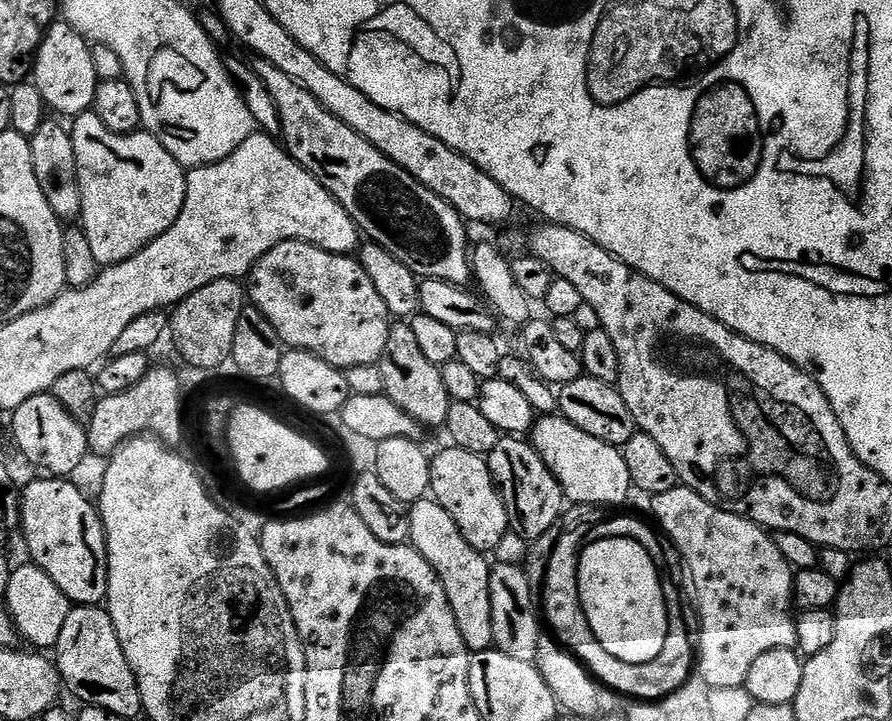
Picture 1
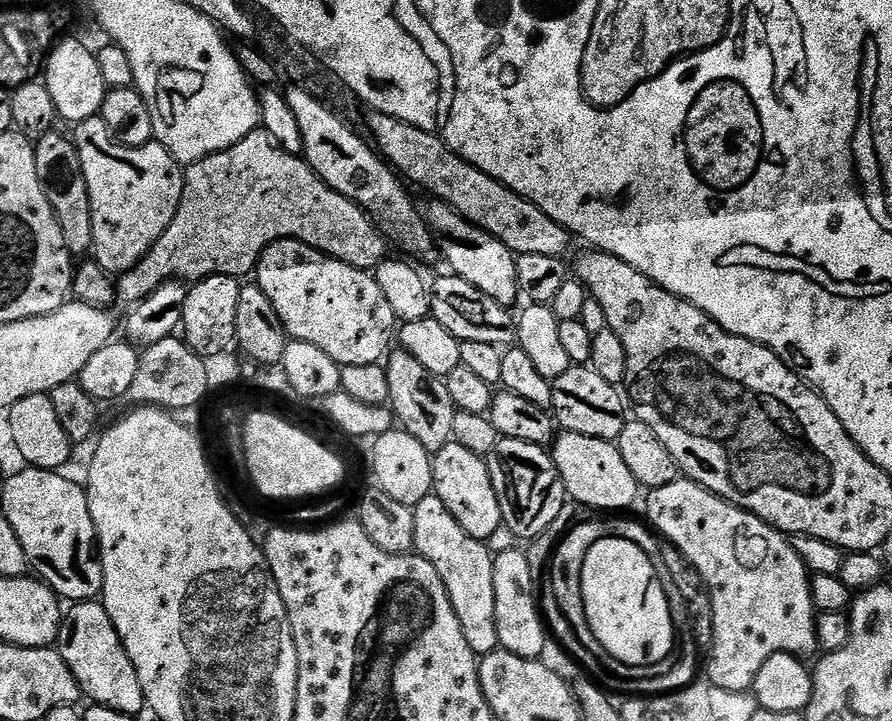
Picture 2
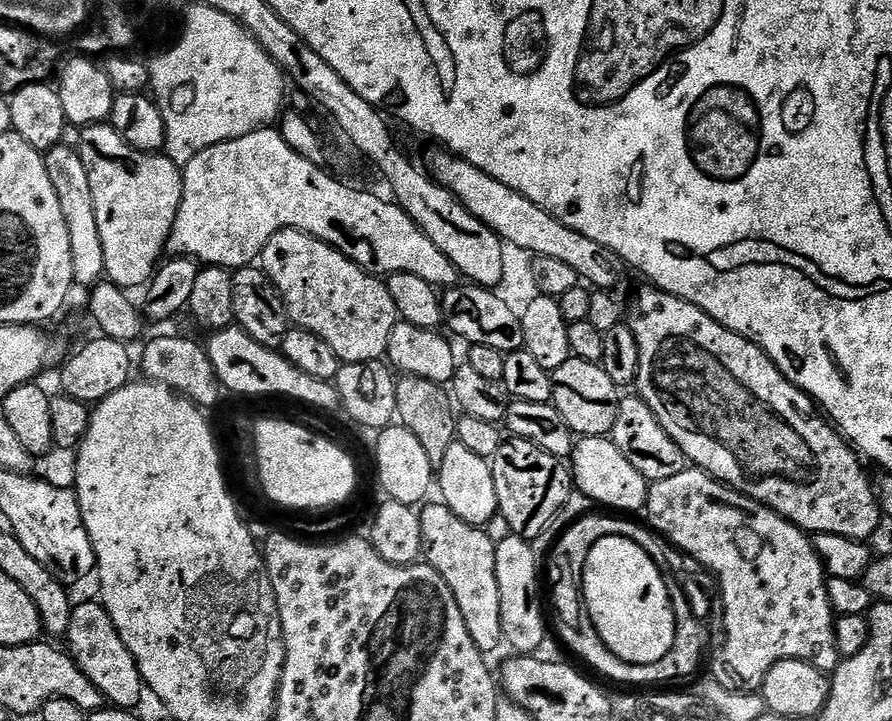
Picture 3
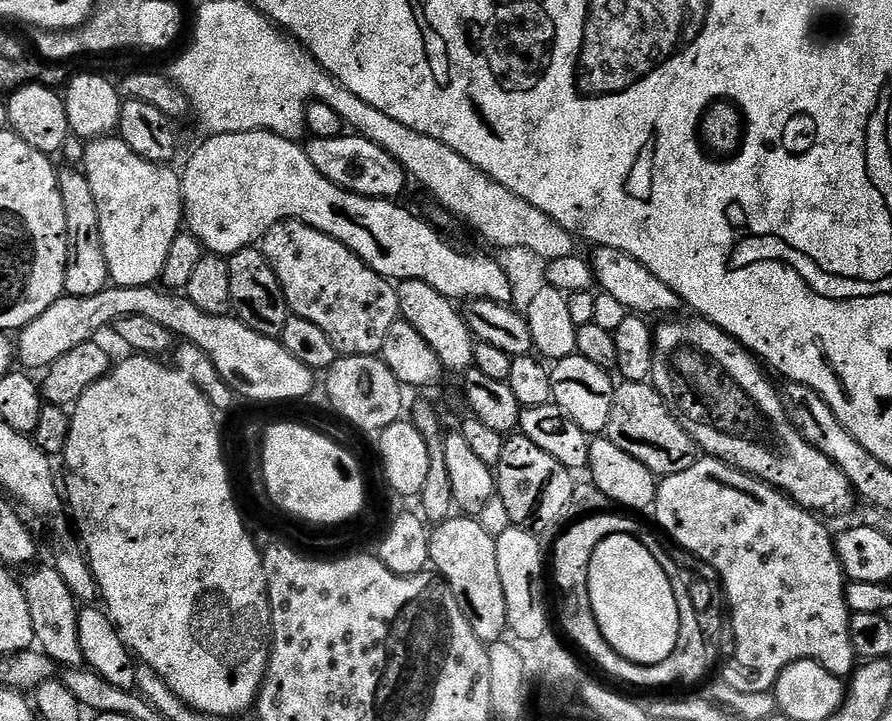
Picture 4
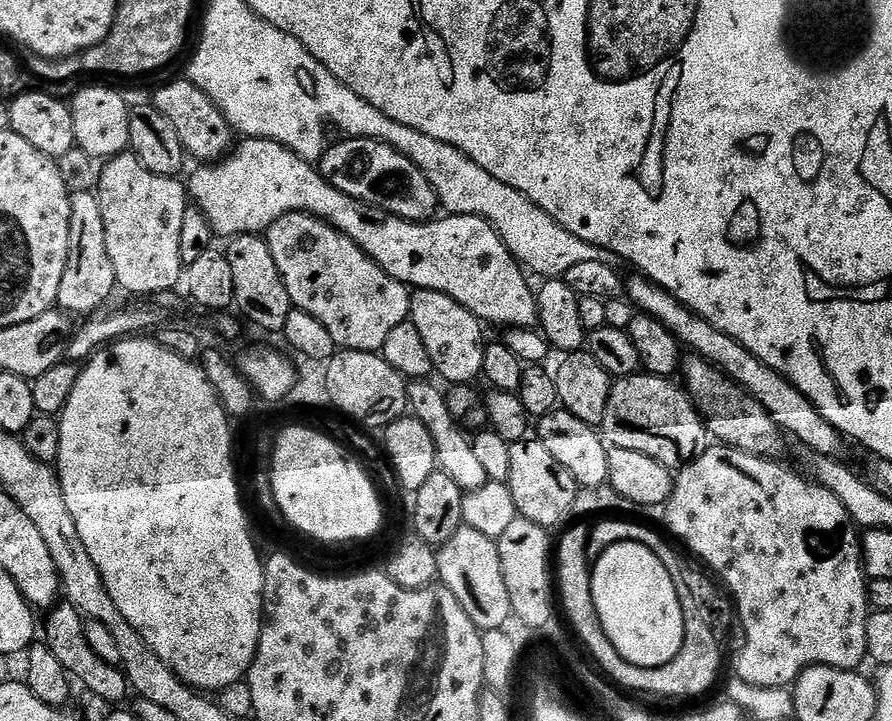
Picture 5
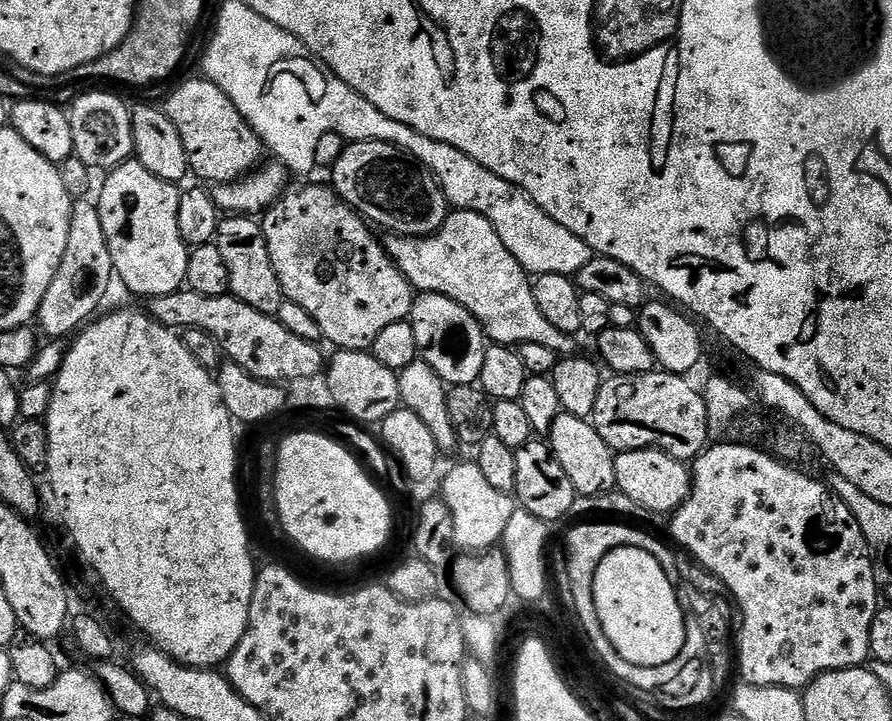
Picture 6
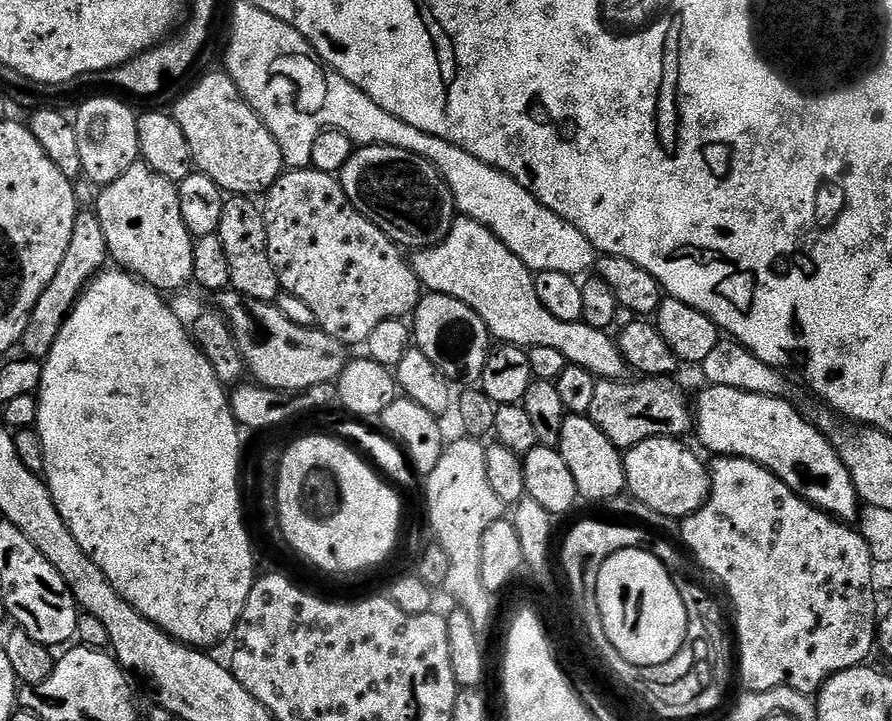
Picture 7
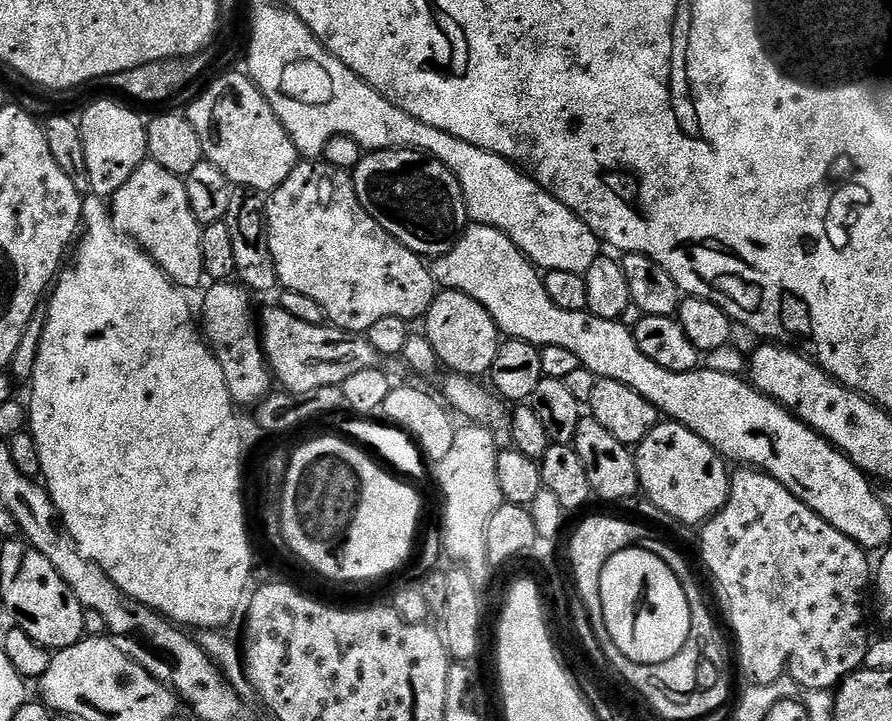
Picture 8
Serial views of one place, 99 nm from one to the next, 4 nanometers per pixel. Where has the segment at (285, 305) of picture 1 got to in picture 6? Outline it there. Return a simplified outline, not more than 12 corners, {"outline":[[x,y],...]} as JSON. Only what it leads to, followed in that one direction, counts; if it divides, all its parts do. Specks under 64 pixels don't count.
{"outline":[[320,184],[263,213],[284,299],[367,352],[417,293]]}

